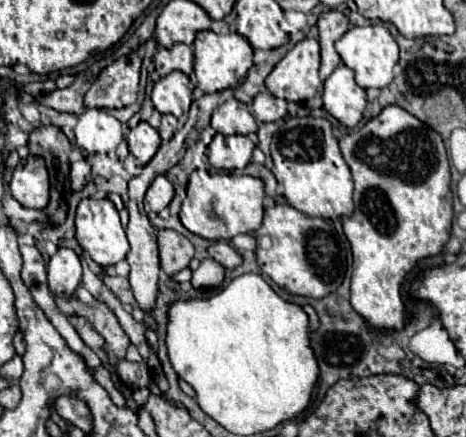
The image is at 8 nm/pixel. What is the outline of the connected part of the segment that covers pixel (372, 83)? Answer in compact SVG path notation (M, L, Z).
M373 24L373 26L353 26L349 28L337 42L335 48L345 62L355 72L357 84L367 90L367 88L385 88L393 82L393 66L399 60L399 46L391 32L383 24Z

